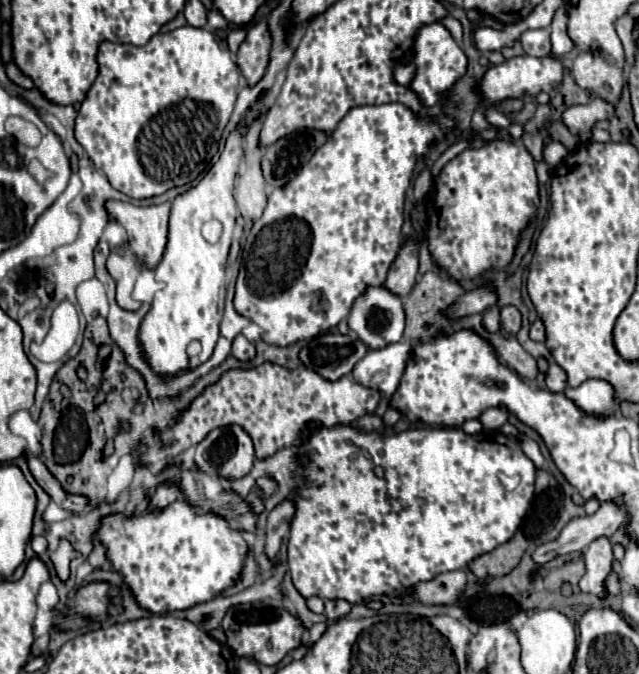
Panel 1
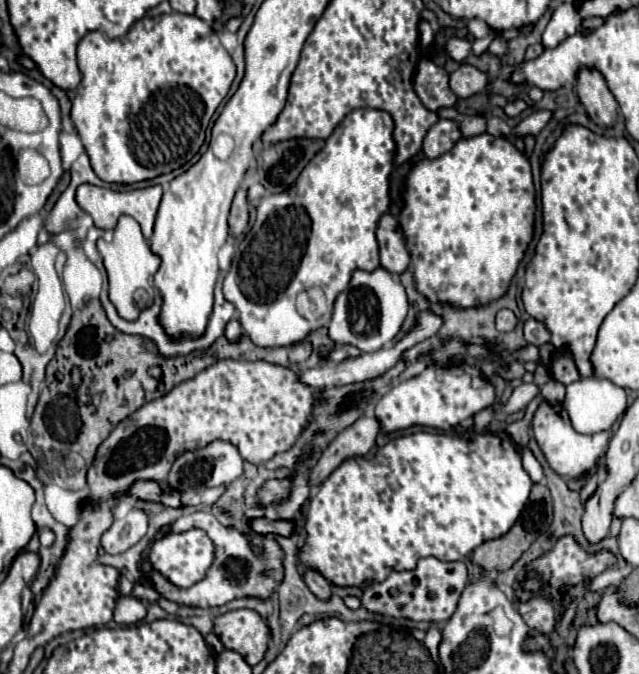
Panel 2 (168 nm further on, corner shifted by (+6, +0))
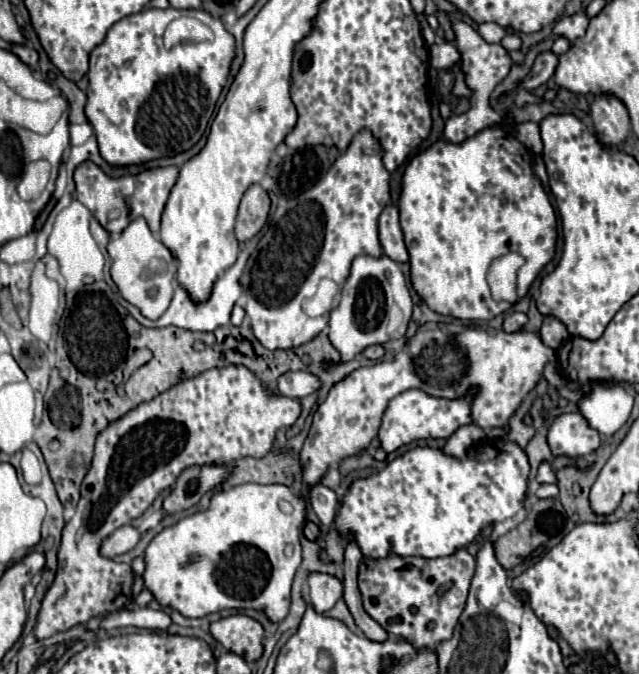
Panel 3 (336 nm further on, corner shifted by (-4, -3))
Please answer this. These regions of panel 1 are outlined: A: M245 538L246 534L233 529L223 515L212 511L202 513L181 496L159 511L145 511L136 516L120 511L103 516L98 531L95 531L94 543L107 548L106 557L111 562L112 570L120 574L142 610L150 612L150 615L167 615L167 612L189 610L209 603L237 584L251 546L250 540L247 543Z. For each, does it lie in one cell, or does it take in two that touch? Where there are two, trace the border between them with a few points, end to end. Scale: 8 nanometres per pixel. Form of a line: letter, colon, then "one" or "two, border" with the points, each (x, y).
A: one

